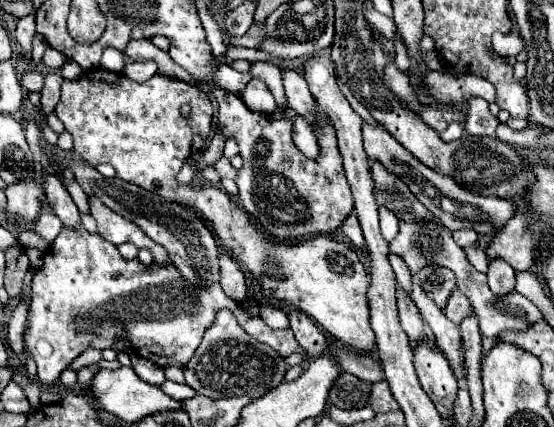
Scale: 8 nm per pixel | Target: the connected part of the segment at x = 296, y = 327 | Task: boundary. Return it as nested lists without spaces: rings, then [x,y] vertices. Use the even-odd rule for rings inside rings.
[[[292,309],[292,311],[288,311],[288,321],[290,321],[290,329],[294,331],[298,343],[300,343],[302,347],[306,347],[310,359],[320,357],[320,355],[326,351],[328,339],[326,339],[326,335],[314,325],[314,321],[312,321],[308,315],[304,315],[302,311]]]

